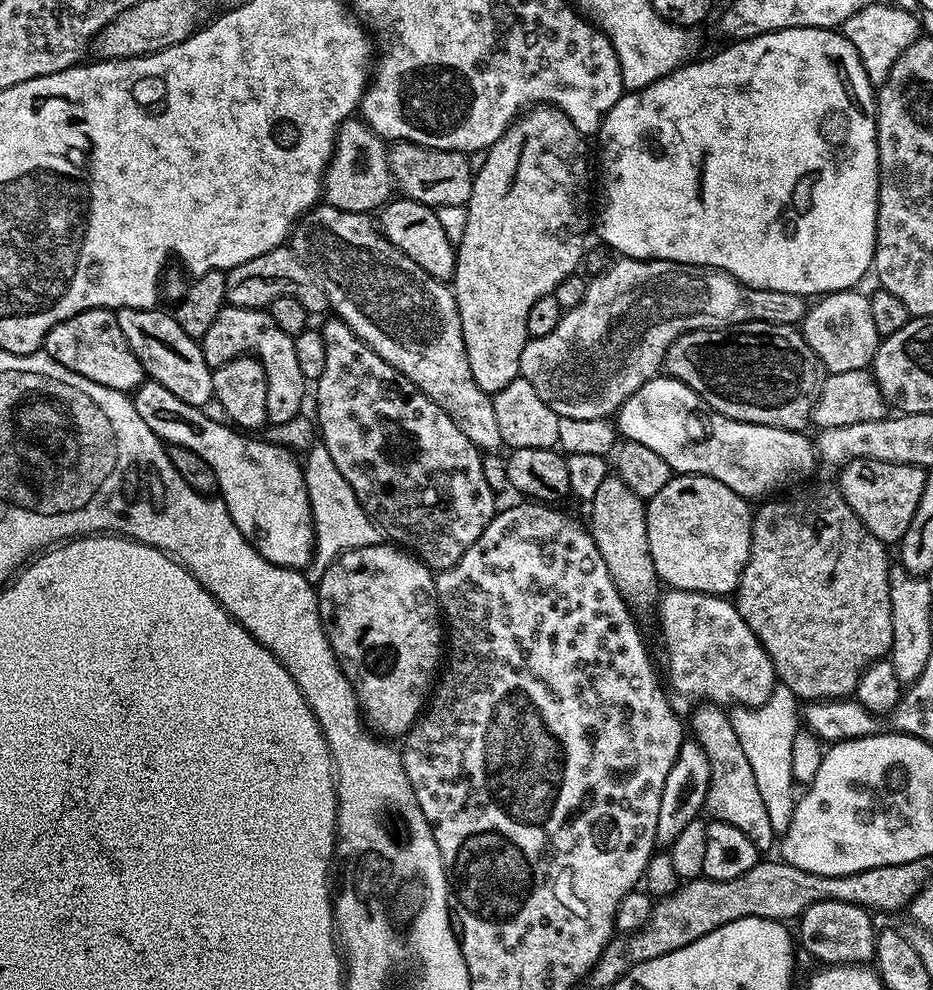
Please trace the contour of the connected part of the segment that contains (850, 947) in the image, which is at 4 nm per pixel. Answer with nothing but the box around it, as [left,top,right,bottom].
[798,902,877,966]

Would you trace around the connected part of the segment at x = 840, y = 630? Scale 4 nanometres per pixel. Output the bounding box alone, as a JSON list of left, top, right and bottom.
[734,487,892,702]

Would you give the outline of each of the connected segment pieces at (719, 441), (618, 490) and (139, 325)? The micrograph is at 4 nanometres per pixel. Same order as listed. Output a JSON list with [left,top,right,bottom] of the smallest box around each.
[[614,374,818,502],[590,474,658,610],[116,308,214,408]]

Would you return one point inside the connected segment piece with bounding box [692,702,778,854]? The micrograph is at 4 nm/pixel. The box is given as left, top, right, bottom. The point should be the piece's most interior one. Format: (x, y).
(733, 797)

